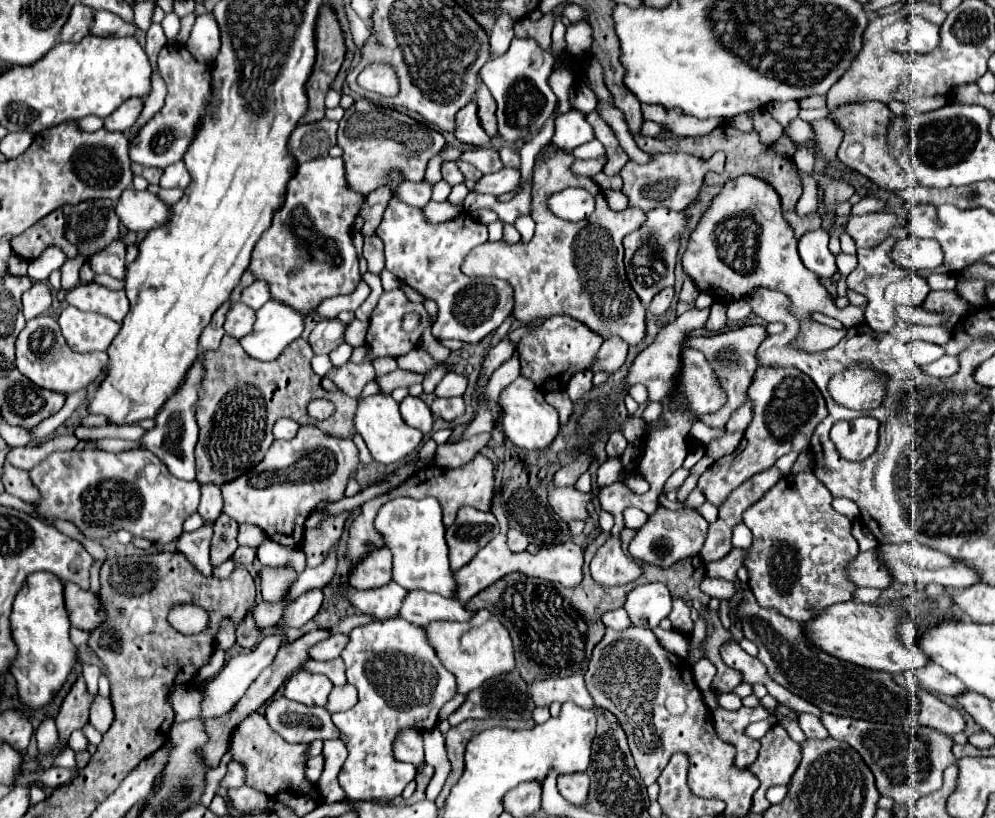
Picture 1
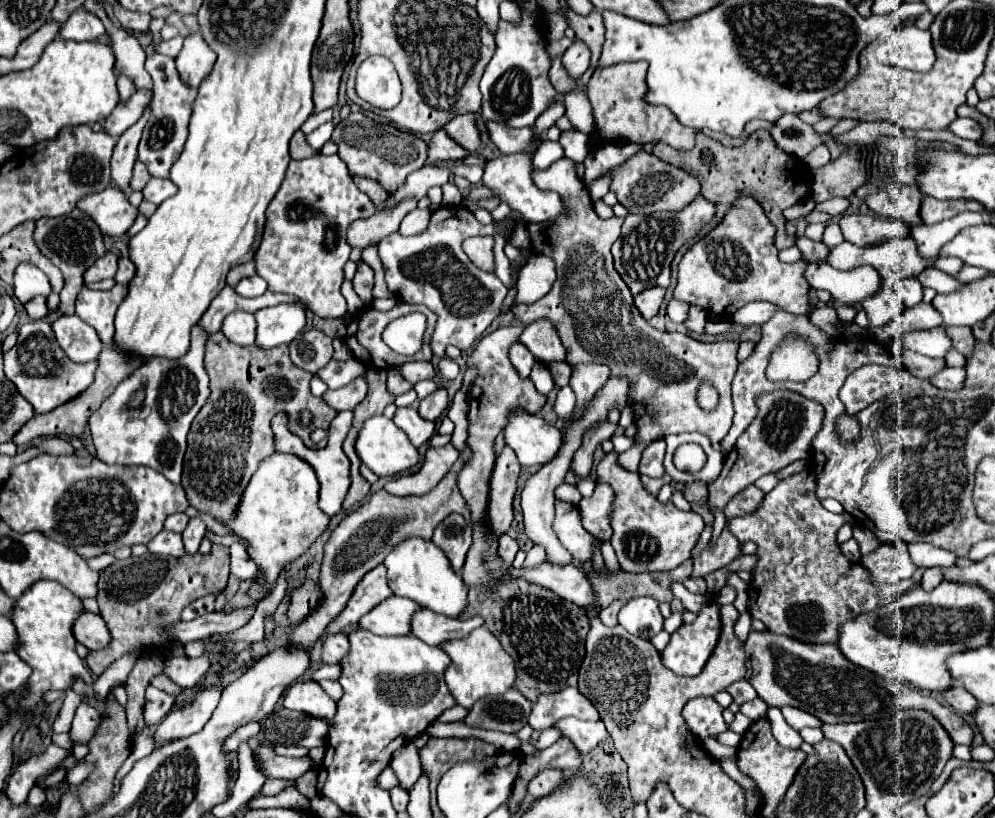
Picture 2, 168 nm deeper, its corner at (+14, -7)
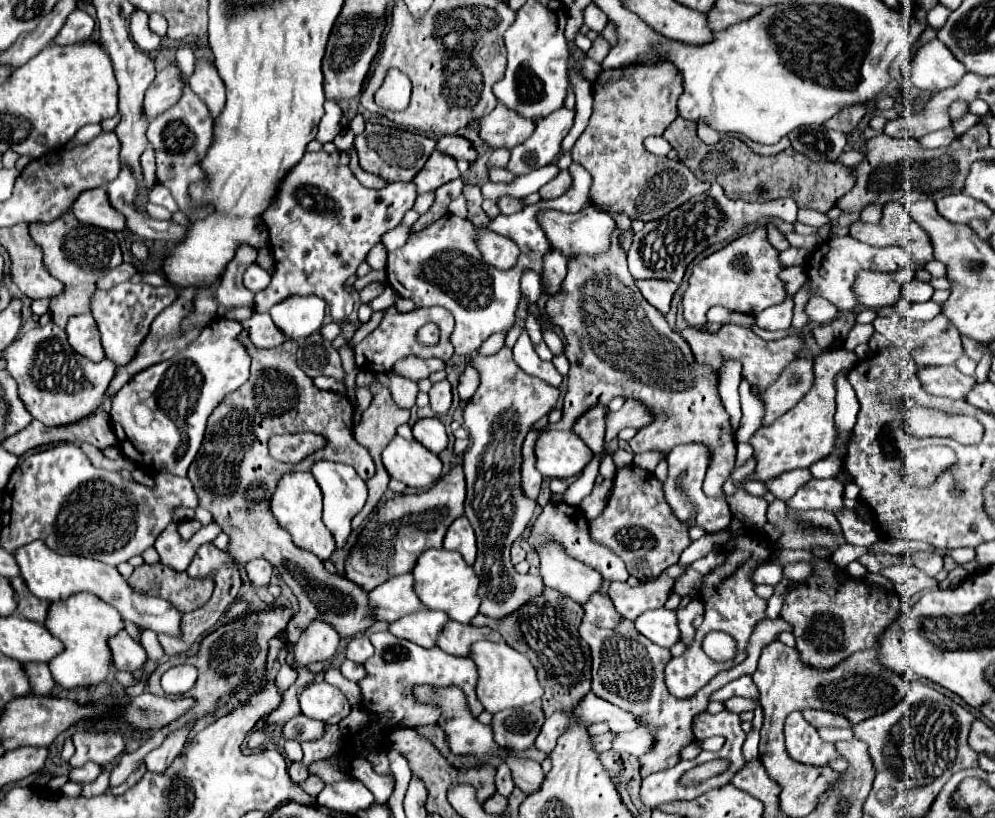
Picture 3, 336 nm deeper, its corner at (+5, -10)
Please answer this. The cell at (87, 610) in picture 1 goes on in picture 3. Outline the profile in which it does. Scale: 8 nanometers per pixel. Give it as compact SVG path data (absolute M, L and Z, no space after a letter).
M120 630L118 634L114 634L114 638L110 638L108 642L110 642L112 664L118 670L134 672L134 670L138 670L138 668L144 666L146 652L144 652L144 648L126 630Z

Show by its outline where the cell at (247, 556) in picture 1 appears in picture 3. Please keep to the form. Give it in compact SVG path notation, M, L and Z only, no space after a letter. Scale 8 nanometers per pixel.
M252 560L246 564L246 574L252 584L256 586L268 586L272 578L272 564L264 560Z

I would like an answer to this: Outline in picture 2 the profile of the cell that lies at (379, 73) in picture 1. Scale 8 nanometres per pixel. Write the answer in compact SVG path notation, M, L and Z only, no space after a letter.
M373 55L361 63L355 88L361 99L379 109L393 109L401 101L399 75L383 55Z

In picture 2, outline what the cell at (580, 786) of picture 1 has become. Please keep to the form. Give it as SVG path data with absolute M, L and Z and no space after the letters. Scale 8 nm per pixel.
M545 769L539 771L539 775L535 775L529 783L527 783L527 793L533 797L541 797L551 793L557 785L561 785L561 781L565 779L563 771L559 769Z

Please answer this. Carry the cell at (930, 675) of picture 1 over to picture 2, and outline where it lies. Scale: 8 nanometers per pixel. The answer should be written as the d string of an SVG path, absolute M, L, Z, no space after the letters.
M959 685L945 691L943 697L945 697L945 703L951 705L961 715L973 715L973 711L977 711L977 707L979 707L979 701L969 691L961 689Z

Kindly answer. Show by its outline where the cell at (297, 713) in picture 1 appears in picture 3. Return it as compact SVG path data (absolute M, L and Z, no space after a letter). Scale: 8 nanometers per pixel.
M298 714L282 726L282 736L286 740L296 740L300 744L320 740L324 736L324 724L318 720L306 718L304 714Z

